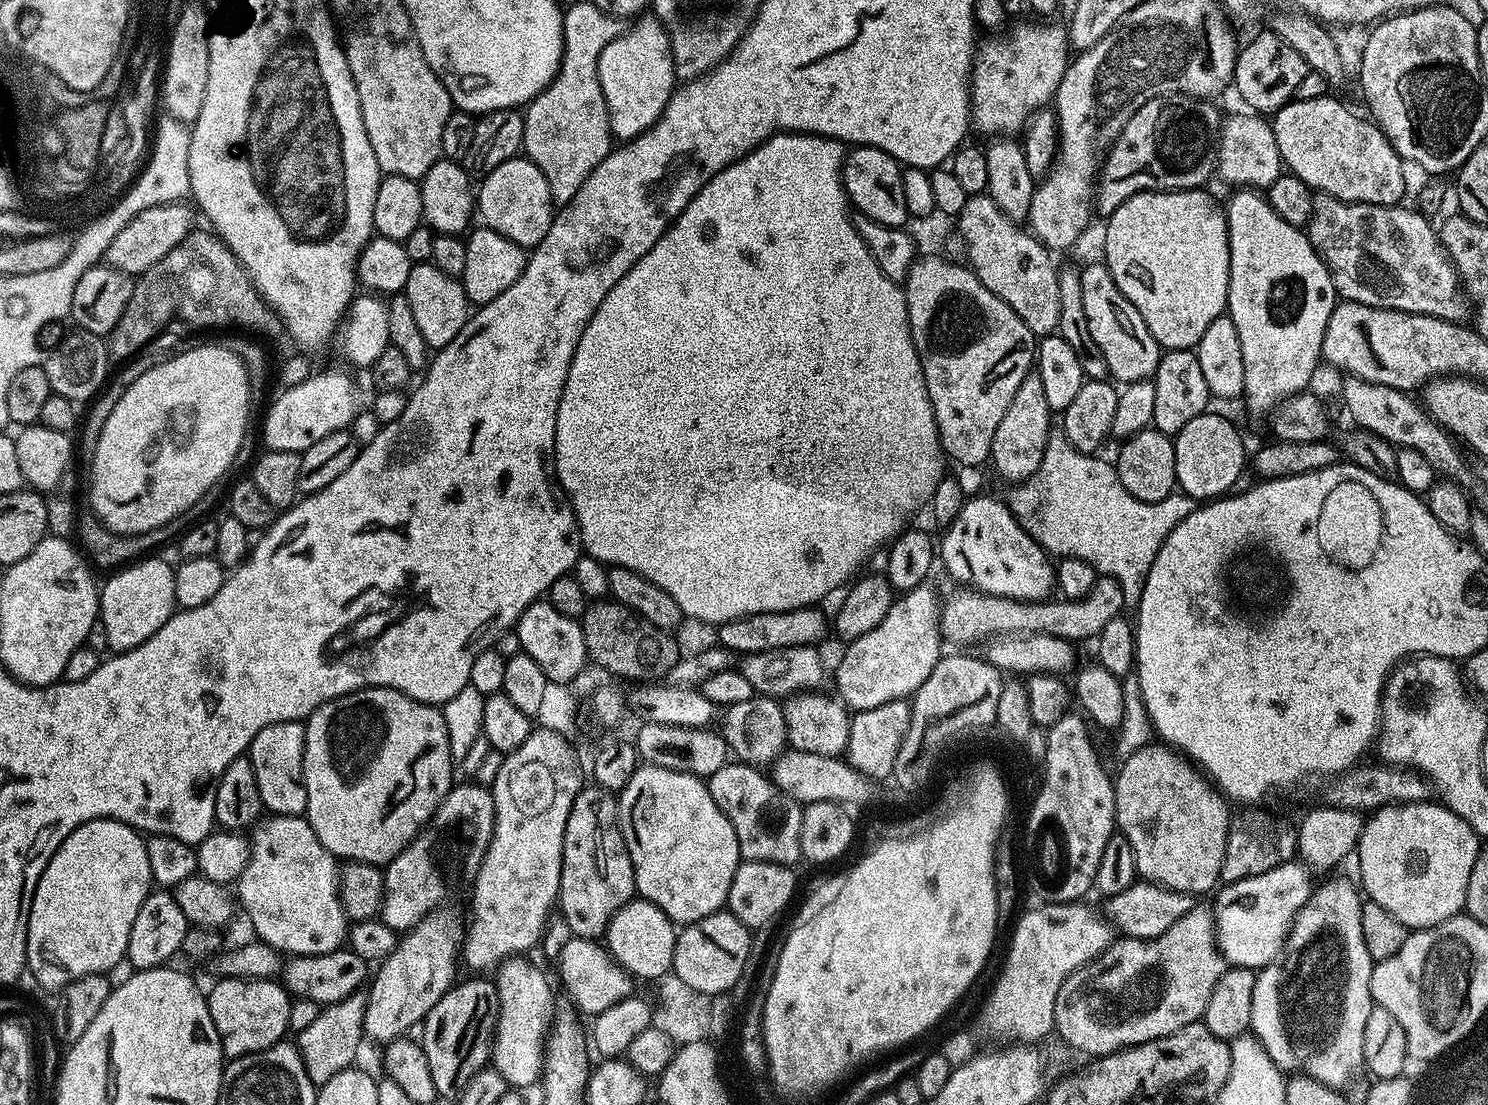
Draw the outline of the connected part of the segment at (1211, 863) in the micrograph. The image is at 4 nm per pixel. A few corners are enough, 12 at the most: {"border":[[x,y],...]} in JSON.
{"border":[[1144,744],[1114,772],[1137,877],[1221,883],[1233,818],[1187,756]]}

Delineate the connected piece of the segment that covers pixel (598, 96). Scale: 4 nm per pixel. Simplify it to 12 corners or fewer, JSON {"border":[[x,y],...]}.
{"border":[[563,9],[556,77],[527,105],[522,152],[572,201],[614,137],[598,58],[626,27]]}

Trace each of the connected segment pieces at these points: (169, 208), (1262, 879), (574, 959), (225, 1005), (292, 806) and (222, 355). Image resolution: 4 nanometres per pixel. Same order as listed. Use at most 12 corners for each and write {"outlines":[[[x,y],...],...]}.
{"outlines":[[[182,202],[142,210],[103,259],[133,278],[193,231]],[[1291,859],[1215,893],[1216,945],[1231,967],[1280,954],[1312,897]],[[569,935],[556,968],[588,1018],[633,995],[634,978],[599,939]],[[220,978],[207,989],[225,1057],[289,1035],[283,983]],[[304,724],[258,730],[246,755],[261,805],[308,811]],[[200,344],[118,398],[90,461],[101,524],[179,520],[228,471],[253,385]]]}

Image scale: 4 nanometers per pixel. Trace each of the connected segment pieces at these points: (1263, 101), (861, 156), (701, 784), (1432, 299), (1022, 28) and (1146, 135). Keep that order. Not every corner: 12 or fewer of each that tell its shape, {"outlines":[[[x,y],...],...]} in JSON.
{"outlines":[[[1271,30],[1236,53],[1231,87],[1256,114],[1296,95],[1308,63]],[[856,146],[840,173],[859,215],[909,223],[904,168]],[[701,777],[618,793],[637,893],[677,926],[727,905],[738,838]],[[1313,195],[1337,293],[1464,322],[1470,296],[1415,207]],[[1020,22],[981,39],[971,127],[1016,134],[1053,103],[1067,27]],[[1159,96],[1108,149],[1094,208],[1139,192],[1200,190],[1218,168],[1222,115]]]}

